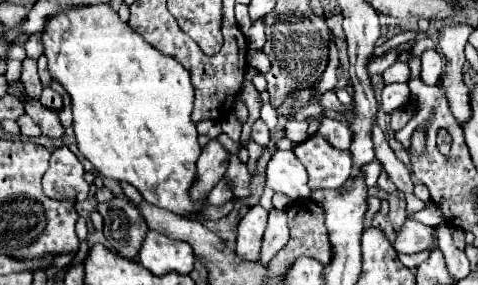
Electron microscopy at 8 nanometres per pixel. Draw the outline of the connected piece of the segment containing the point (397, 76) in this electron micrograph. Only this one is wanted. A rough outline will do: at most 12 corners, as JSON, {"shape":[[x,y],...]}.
{"shape":[[395,62],[383,72],[385,84],[407,82],[409,66]]}

